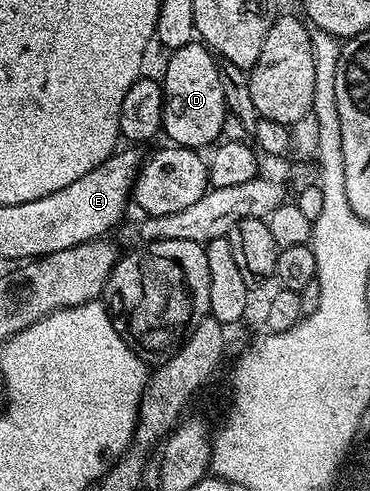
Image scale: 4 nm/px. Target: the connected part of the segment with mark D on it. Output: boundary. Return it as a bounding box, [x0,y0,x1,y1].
[162,40,230,150]

